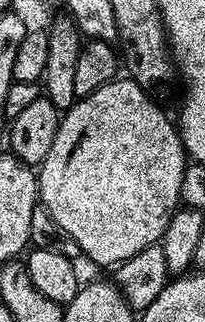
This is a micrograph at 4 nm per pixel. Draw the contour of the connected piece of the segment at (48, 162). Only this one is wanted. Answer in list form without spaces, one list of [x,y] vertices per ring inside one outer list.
[[[126,76],[96,88],[96,92],[79,98],[69,110],[61,115],[56,128],[56,140],[52,140],[52,148],[48,151],[48,156],[44,156],[42,165],[37,167],[38,196],[41,205],[46,206],[48,212],[52,212],[52,220],[56,220],[56,224],[60,224],[60,228],[64,228],[64,232],[68,232],[68,236],[72,236],[72,240],[76,240],[76,244],[80,244],[82,254],[90,257],[98,266],[117,267],[119,262],[136,256],[136,252],[161,243],[164,228],[168,228],[168,220],[172,220],[175,210],[179,209],[182,196],[180,184],[184,180],[188,155],[185,148],[182,147],[182,137],[178,135],[177,125],[154,101],[155,99],[151,95],[141,90],[133,80]]]

